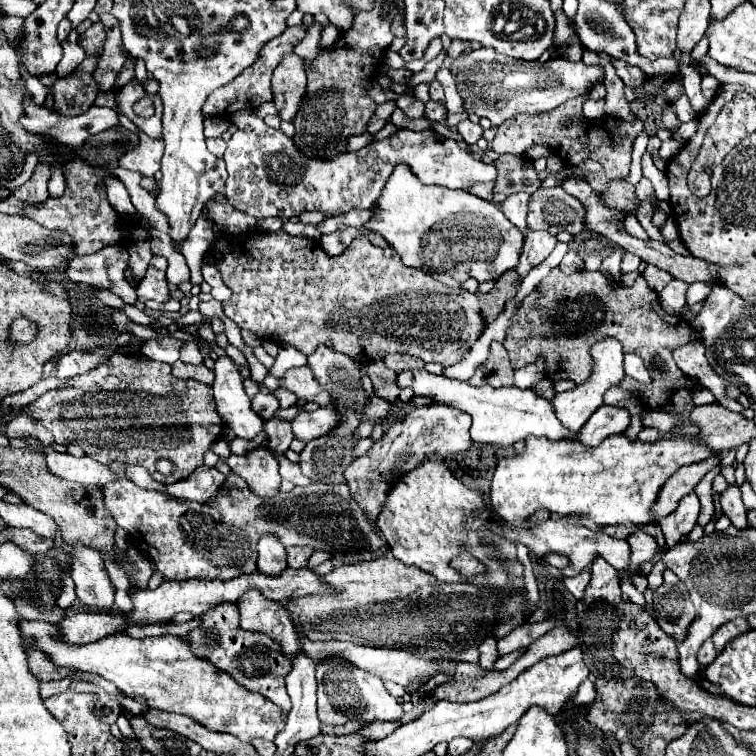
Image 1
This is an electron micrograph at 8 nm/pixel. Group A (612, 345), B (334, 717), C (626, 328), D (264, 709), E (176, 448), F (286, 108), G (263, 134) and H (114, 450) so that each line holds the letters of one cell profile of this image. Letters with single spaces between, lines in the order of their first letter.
A
B
C
D
E H
F
G

